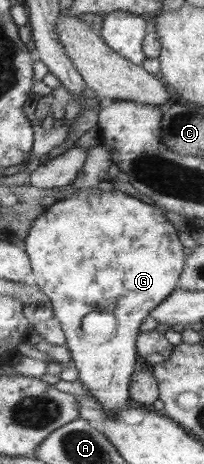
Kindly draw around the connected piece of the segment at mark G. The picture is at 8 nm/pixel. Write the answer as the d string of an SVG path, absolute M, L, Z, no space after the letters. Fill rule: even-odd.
M95 187L83 188L73 195L69 195L65 200L58 200L53 206L46 208L45 212L33 223L27 238L24 240L26 244L25 250L29 254L32 269L34 270L33 280L35 286L40 288L42 292L52 301L54 307L54 317L56 317L62 325L63 331L66 335L67 344L71 355L71 360L75 363L76 369L79 372L78 380L81 382L82 386L86 389L88 394L93 395L99 403L103 403L103 409L107 413L113 413L113 411L121 410L129 404L131 404L132 398L130 396L132 388L132 376L135 373L135 364L139 362L138 354L138 339L141 335L141 326L143 322L149 318L149 316L161 305L163 305L180 287L180 278L182 272L185 270L187 264L188 254L185 254L185 246L181 244L179 239L179 232L177 228L169 222L169 218L161 212L161 208L155 205L147 204L131 194L125 194L125 192L120 191L105 191L100 190ZM103 311L111 312L119 322L117 338L113 338L109 342L109 346L105 348L87 348L87 340L85 340L85 332L82 330L82 323L84 317L91 312Z

